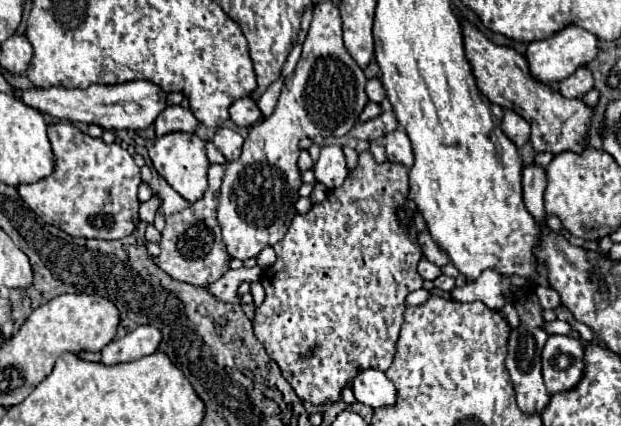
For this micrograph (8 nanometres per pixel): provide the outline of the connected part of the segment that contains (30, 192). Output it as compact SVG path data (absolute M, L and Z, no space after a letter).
M72 123L48 125L48 141L54 153L54 171L32 185L16 187L24 203L48 225L56 225L72 237L122 239L132 235L140 221L138 185L142 181L132 155L122 145L94 139Z

